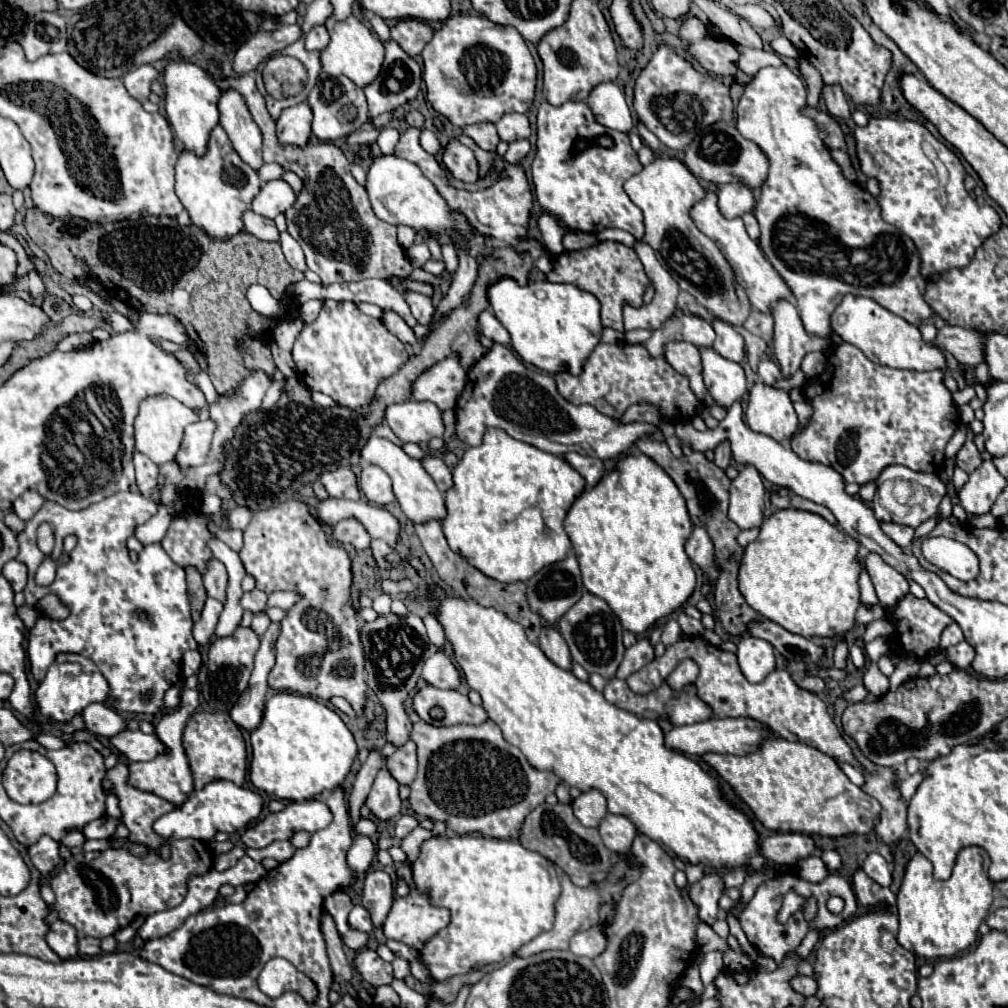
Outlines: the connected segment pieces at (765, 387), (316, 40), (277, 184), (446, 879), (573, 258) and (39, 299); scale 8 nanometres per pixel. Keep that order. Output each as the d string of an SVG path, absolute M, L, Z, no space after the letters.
M755 382L749 390L745 420L753 432L771 436L777 442L797 432L797 414L789 394L765 382Z
M317 26L305 34L305 50L323 50L329 44L329 34L323 26Z
M271 180L261 186L261 192L255 196L251 210L265 216L265 218L275 218L277 214L283 214L289 210L295 202L297 194L285 180Z
M477 834L451 838L433 836L425 840L419 858L413 862L413 878L417 888L427 892L435 906L451 910L451 924L421 950L421 960L437 982L511 958L519 946L553 928L555 902L561 896L559 876L547 858L523 848L517 840L497 840Z
M599 242L597 246L585 250L563 252L557 256L557 260L553 260L553 266L555 270L547 274L547 280L575 284L581 290L591 292L601 302L603 326L615 328L619 332L623 332L623 306L625 304L631 304L635 308L643 306L643 292L651 284L637 252L619 242Z
M31 272L27 278L29 278L29 292L33 296L31 302L35 302L35 306L41 306L43 304L43 292L45 292L43 282L41 282L41 278L35 272Z

